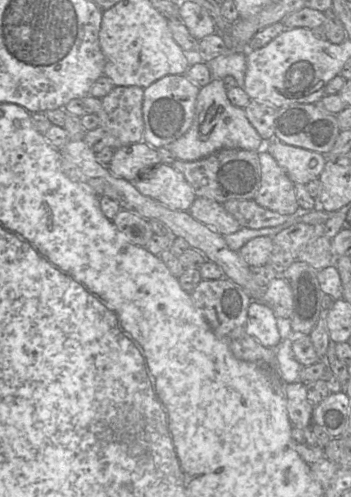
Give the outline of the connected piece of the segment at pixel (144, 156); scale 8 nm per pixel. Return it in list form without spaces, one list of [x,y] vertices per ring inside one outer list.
[[[141,141],[117,148],[107,167],[115,176],[134,183],[141,178],[142,172],[160,163],[161,159],[157,150]]]

